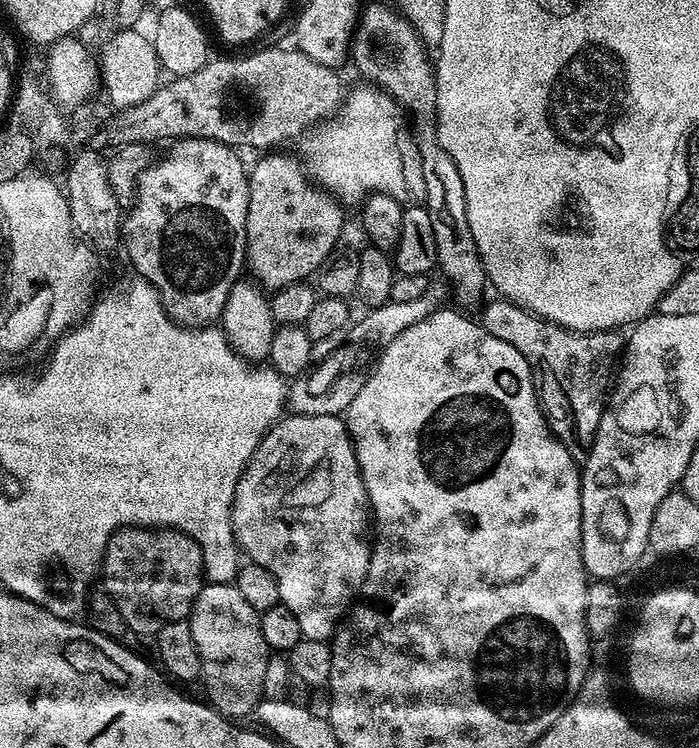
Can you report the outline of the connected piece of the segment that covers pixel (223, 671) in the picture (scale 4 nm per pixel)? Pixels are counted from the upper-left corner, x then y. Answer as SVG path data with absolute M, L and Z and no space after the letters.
M205 583L193 602L190 623L194 642L198 646L200 655L200 674L204 692L208 695L207 703L225 718L251 717L264 694L262 681L263 675L266 674L266 662L270 655L266 638L262 638L260 613L254 610L254 606L250 606L250 602L246 602L246 598L242 598L242 594L238 594L235 583Z

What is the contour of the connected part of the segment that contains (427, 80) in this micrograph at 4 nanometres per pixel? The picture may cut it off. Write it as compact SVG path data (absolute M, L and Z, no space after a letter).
M365 3L360 9L359 16L356 17L356 28L352 31L352 42L350 45L350 64L353 64L362 75L365 76L365 81L371 82L373 85L379 87L381 92L387 96L391 96L405 113L412 112L412 125L410 131L415 136L418 142L418 154L422 157L422 178L426 182L426 207L430 214L430 223L434 226L434 250L436 251L436 262L438 265L438 272L445 276L447 287L456 295L456 300L460 304L476 304L479 305L485 299L484 288L486 289L486 273L484 271L484 264L480 261L478 250L474 246L474 234L470 234L470 218L466 218L466 190L462 190L462 174L458 174L458 166L454 166L454 158L450 158L450 154L446 154L446 150L442 150L442 146L438 142L438 134L436 133L436 73L434 71L433 61L430 59L429 49L426 47L423 40L412 27L412 23L404 16L404 13L392 8L388 4L368 4Z

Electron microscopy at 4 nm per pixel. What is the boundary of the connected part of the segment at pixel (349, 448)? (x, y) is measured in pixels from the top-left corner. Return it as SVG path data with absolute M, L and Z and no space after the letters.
M295 414L285 415L277 420L262 438L258 450L250 458L250 462L238 482L232 503L232 529L236 543L240 545L241 553L251 563L266 566L266 570L270 570L270 574L274 574L274 582L278 582L280 603L288 607L290 614L294 614L294 618L298 618L301 637L305 640L331 641L332 633L336 631L336 625L344 619L348 609L360 595L360 588L364 585L372 553L368 495L364 489L362 474L358 470L358 458L348 433L347 423L338 416L298 416Z

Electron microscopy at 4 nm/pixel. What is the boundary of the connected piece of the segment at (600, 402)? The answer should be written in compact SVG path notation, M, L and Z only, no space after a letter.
M489 299L479 309L479 324L486 330L486 334L494 334L494 338L510 342L510 346L514 346L514 350L526 358L532 371L536 396L540 400L544 417L548 419L550 430L564 443L570 458L574 458L577 465L583 466L588 460L592 440L606 407L610 381L624 351L625 337L616 330L575 332L535 316L514 302L495 299Z

